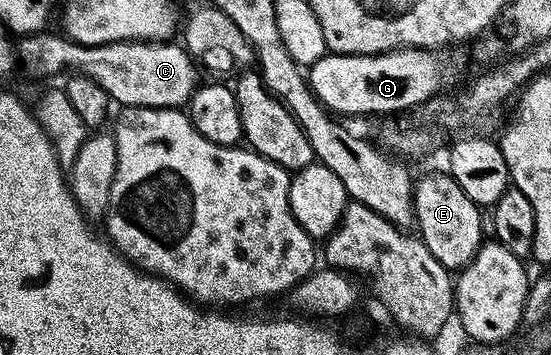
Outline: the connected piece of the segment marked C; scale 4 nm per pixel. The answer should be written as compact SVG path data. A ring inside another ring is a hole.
M49 33L31 34L20 39L16 47L20 69L33 78L57 78L70 72L90 78L121 108L181 110L193 101L203 82L198 63L181 44L116 42L110 46L81 46L60 33Z

